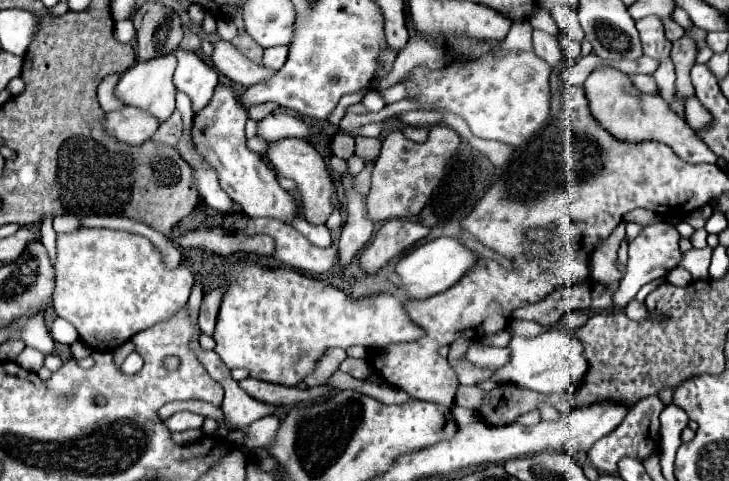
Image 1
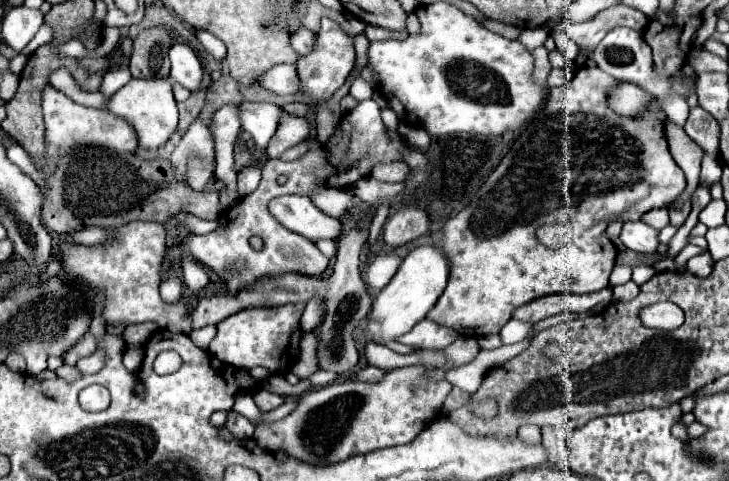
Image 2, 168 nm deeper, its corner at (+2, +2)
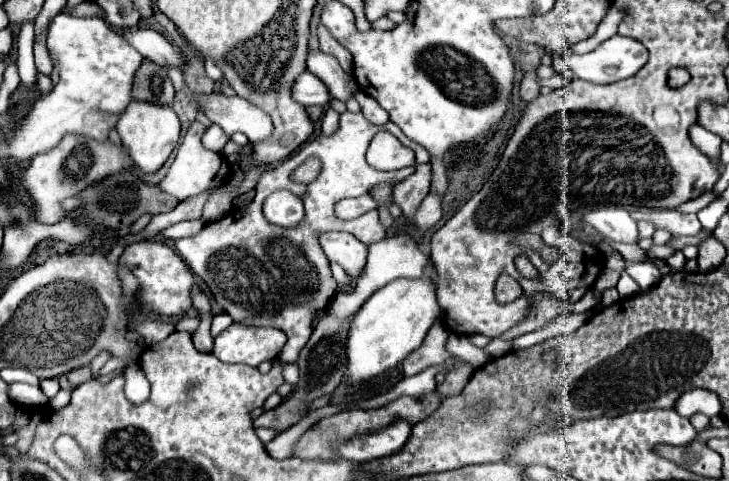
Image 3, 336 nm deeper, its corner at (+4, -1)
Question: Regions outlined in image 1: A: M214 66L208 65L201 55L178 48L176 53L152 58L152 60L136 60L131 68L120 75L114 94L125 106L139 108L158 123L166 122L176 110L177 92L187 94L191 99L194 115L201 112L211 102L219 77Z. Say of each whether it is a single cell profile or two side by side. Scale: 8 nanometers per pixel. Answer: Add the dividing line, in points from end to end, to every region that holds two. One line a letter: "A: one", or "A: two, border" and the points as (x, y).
A: two, border (176, 53), (177, 63), (172, 75), (172, 83), (177, 91)

